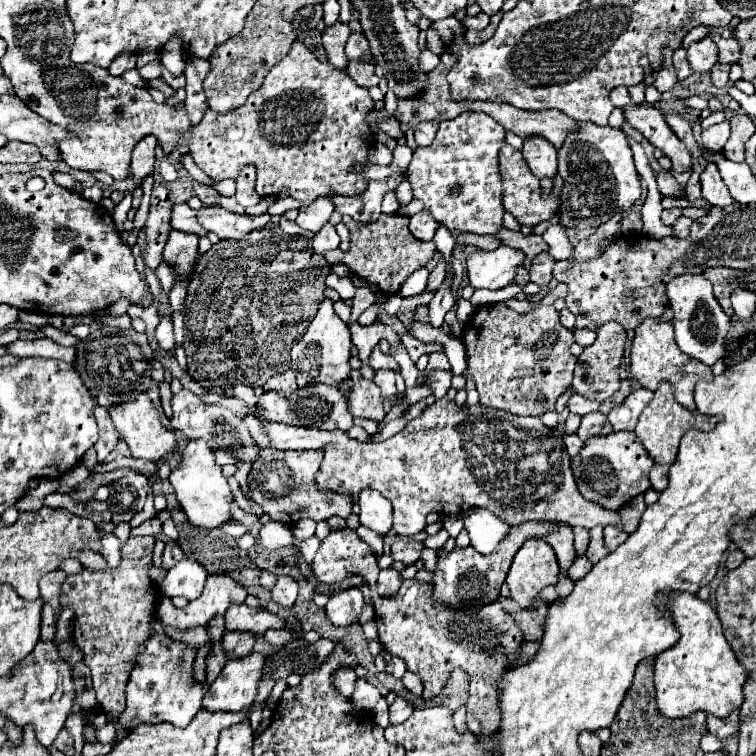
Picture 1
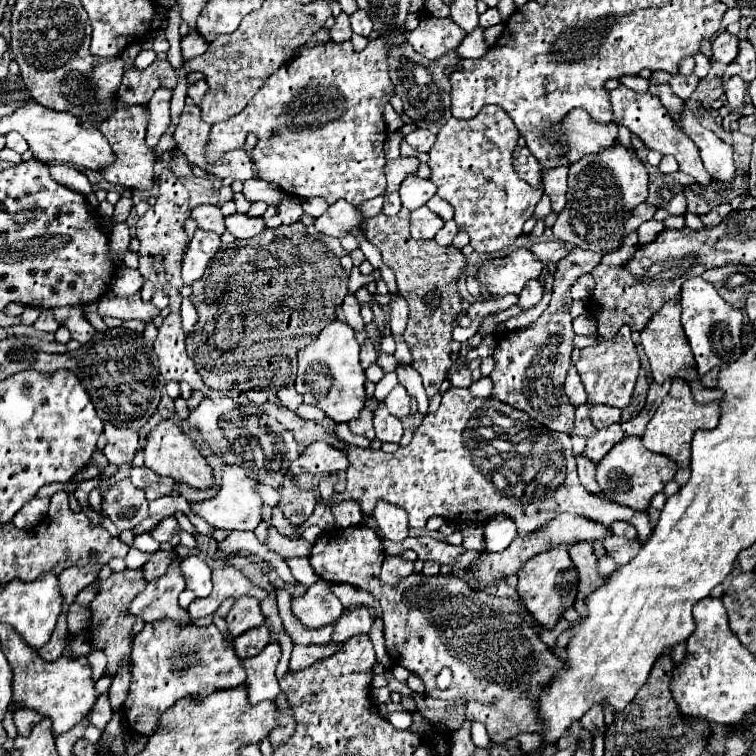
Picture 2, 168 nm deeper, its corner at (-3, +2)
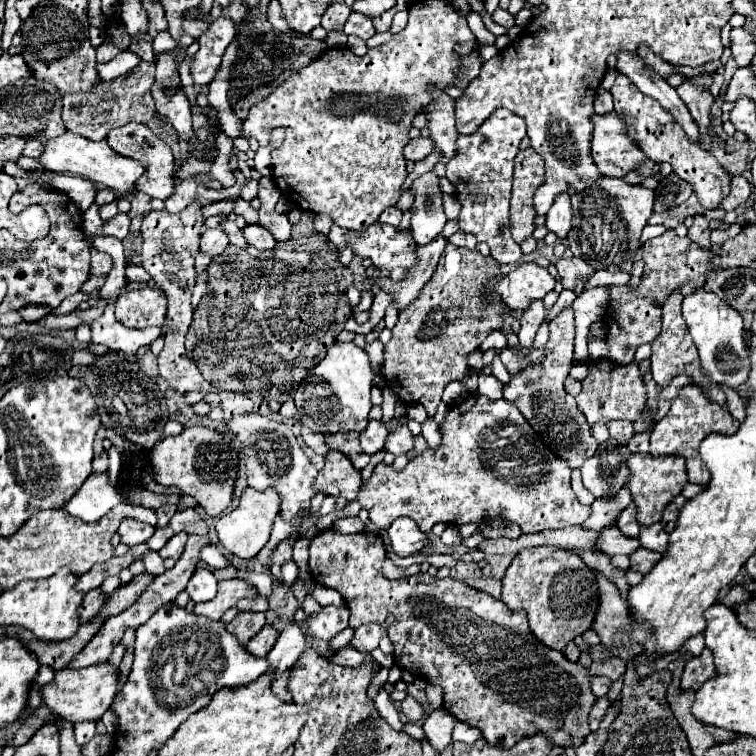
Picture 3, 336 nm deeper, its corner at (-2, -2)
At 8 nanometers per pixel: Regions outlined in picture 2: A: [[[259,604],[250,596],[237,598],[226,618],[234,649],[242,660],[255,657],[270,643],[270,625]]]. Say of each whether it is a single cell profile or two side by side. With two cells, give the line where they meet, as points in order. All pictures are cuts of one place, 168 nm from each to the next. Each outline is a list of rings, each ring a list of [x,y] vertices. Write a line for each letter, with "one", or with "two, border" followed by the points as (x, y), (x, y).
A: two, border (267, 623), (254, 626), (234, 637)

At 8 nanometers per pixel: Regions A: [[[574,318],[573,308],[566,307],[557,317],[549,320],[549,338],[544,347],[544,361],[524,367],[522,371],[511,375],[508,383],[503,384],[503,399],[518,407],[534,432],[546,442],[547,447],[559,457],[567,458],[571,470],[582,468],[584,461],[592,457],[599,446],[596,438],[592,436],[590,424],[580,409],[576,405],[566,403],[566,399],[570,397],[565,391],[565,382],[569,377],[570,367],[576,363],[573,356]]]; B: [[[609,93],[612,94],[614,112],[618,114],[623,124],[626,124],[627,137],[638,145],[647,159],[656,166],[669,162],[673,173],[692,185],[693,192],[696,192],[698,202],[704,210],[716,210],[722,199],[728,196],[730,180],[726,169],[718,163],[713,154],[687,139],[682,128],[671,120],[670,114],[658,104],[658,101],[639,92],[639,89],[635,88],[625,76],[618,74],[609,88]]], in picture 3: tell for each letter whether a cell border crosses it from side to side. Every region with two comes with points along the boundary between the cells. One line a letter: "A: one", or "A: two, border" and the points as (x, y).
A: one
B: one

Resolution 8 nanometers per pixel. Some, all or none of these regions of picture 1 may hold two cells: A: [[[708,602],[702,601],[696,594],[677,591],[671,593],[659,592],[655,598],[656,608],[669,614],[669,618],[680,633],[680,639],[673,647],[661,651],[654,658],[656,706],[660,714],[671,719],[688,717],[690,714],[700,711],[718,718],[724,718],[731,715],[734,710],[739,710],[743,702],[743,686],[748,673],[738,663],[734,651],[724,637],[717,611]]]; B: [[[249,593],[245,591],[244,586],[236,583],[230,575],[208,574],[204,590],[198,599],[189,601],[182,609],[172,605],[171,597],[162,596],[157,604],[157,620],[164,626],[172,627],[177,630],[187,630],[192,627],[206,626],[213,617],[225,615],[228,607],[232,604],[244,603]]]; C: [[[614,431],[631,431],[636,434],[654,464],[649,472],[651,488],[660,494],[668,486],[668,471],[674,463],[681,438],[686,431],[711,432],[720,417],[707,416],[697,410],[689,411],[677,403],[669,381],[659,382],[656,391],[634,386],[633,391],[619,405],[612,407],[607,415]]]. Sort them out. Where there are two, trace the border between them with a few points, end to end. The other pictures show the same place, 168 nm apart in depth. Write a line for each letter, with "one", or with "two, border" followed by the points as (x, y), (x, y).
A: one
B: one
C: two, border (653, 391), (651, 398), (641, 410), (633, 431)

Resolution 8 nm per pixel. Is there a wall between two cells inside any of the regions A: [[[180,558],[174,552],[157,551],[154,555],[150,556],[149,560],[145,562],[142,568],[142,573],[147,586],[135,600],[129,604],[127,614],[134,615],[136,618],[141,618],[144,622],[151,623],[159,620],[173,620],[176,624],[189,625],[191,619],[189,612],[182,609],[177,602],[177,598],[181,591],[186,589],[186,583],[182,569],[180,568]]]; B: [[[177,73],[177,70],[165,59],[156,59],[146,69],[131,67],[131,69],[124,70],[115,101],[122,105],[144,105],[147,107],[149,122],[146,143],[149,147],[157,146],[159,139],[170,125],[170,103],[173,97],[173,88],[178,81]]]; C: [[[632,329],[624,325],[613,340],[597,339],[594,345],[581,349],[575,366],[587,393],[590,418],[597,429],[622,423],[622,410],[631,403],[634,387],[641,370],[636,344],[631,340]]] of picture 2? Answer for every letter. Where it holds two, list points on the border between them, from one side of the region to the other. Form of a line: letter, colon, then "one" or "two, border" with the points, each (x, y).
A: two, border (176, 554), (166, 570), (160, 576), (148, 582)
B: two, border (172, 88), (160, 86), (152, 94), (146, 105)
C: two, border (590, 406), (606, 404), (622, 409)

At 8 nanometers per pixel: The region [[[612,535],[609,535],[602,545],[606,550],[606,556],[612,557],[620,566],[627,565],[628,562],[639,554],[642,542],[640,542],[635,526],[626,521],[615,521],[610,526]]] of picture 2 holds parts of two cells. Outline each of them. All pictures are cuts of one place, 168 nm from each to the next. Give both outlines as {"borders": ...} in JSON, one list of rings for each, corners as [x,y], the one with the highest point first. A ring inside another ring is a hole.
{"borders":[[[[615,521],[615,524],[610,526],[610,531],[612,531],[612,534],[616,534],[618,537],[624,537],[627,540],[638,539],[635,526],[626,521]]],[[[616,534],[609,535],[602,545],[606,550],[606,556],[612,557],[620,566],[627,565],[628,562],[639,554],[642,542],[639,538],[635,540],[627,540],[624,537],[618,537]]]]}

